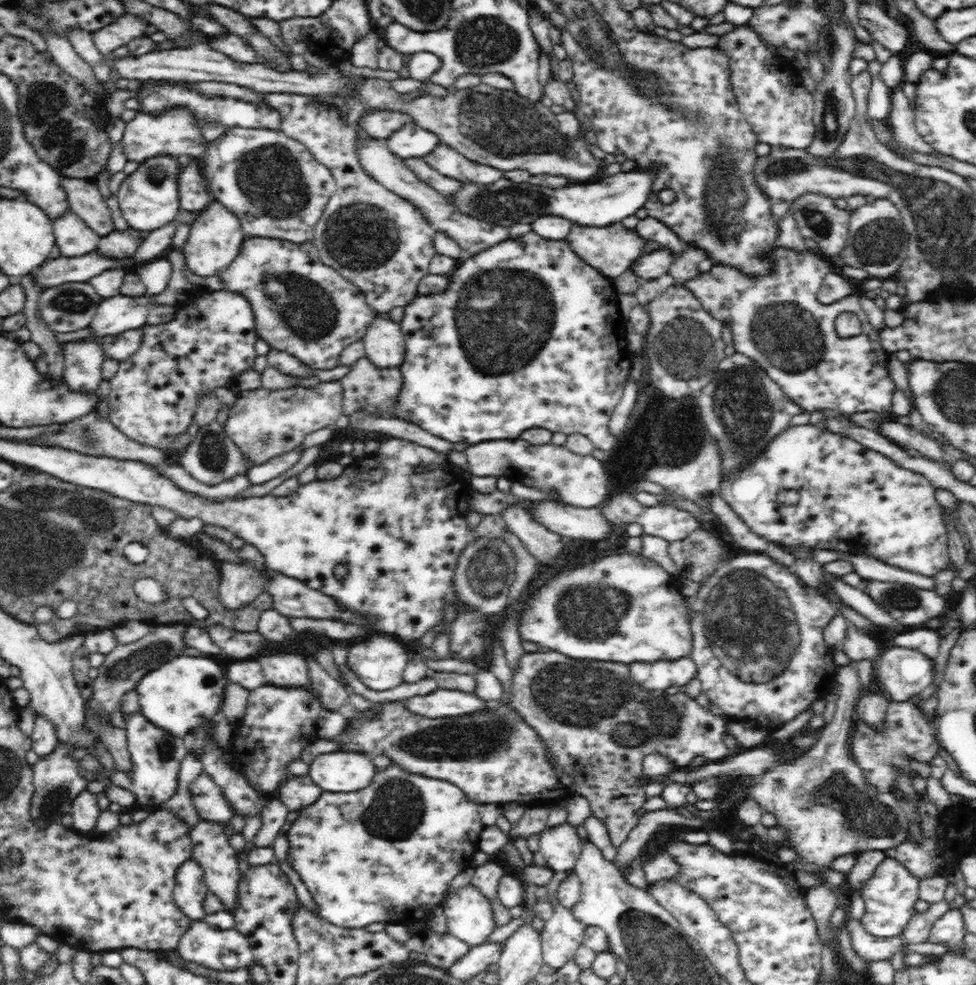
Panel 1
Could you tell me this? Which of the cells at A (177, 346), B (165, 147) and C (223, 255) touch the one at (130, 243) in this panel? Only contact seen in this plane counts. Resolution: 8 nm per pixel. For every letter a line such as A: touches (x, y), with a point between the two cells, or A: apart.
A: apart
B: apart
C: apart

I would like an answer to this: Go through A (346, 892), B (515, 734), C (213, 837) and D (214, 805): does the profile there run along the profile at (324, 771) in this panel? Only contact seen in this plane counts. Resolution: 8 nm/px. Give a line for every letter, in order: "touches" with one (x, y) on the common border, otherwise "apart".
A: touches (352, 790)
B: touches (355, 751)
C: apart
D: apart

